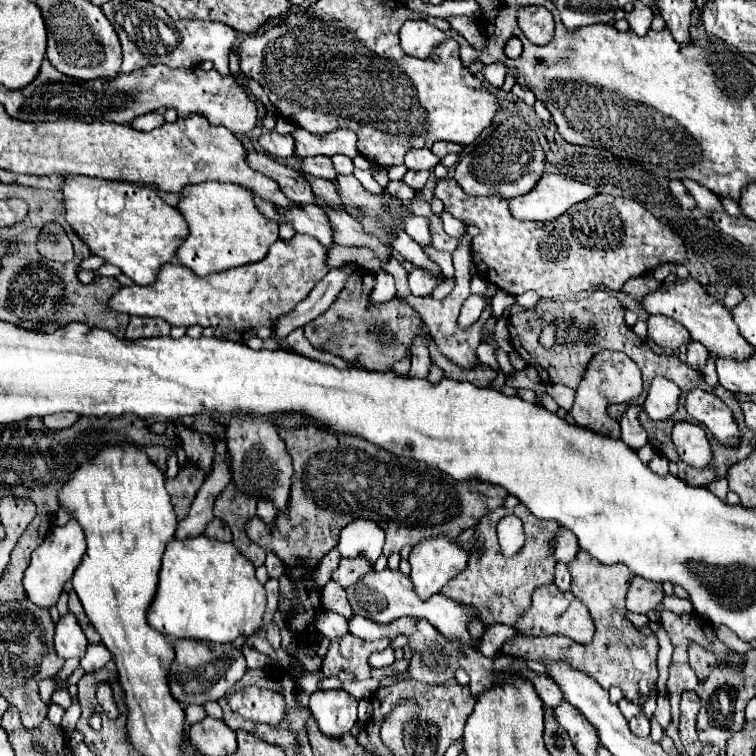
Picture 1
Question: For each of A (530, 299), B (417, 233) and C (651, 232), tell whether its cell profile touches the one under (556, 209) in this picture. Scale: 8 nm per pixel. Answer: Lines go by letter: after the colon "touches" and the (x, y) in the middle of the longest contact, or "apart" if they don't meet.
A: apart
B: apart
C: touches (549, 220)

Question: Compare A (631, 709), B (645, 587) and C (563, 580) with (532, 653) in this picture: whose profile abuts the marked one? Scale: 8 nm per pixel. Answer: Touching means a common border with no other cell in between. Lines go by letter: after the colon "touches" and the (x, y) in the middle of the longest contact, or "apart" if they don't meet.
A: touches (632, 701)
B: touches (627, 592)
C: touches (570, 577)

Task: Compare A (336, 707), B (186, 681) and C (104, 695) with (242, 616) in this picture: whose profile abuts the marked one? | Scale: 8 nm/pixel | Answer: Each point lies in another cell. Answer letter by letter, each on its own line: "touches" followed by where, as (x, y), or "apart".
A: apart
B: touches (202, 641)
C: apart

